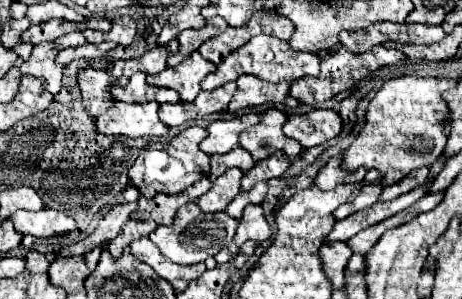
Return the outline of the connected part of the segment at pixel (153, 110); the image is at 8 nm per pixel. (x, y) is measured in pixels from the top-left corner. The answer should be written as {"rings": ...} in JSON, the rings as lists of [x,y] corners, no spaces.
{"rings":[[[116,101],[106,115],[96,119],[96,131],[124,137],[164,137],[170,127],[158,117],[158,103],[122,103]]]}

